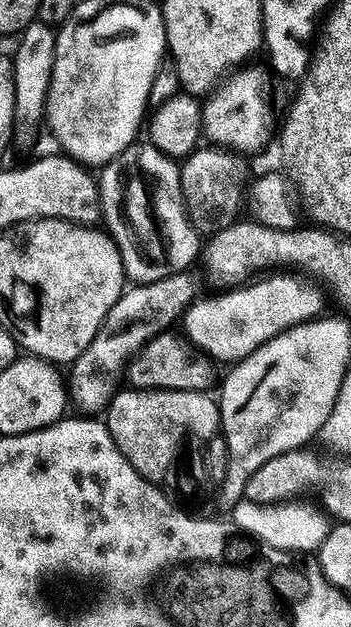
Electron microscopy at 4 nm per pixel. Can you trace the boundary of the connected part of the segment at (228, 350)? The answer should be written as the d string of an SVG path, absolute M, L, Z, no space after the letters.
M273 273L277 274L270 278L261 278L250 286L237 284L234 285L237 286L234 290L225 290L222 294L211 295L210 298L198 297L183 314L184 337L190 343L193 341L198 346L196 349L206 359L214 358L217 362L236 364L258 350L267 340L322 313L319 287L312 286L293 274Z

